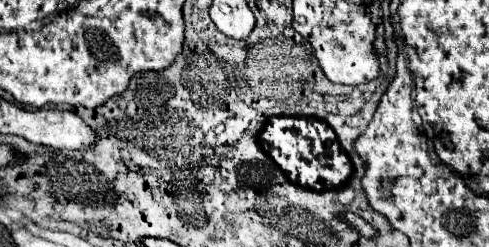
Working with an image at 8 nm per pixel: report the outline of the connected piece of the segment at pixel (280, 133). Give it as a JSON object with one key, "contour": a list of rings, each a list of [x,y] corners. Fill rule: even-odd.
{"contour":[[[273,116],[259,134],[258,141],[289,181],[317,191],[332,188],[324,183],[325,176],[322,174],[330,170],[327,163],[329,145],[338,142],[334,131],[326,122],[316,118],[308,120],[304,117]]]}

